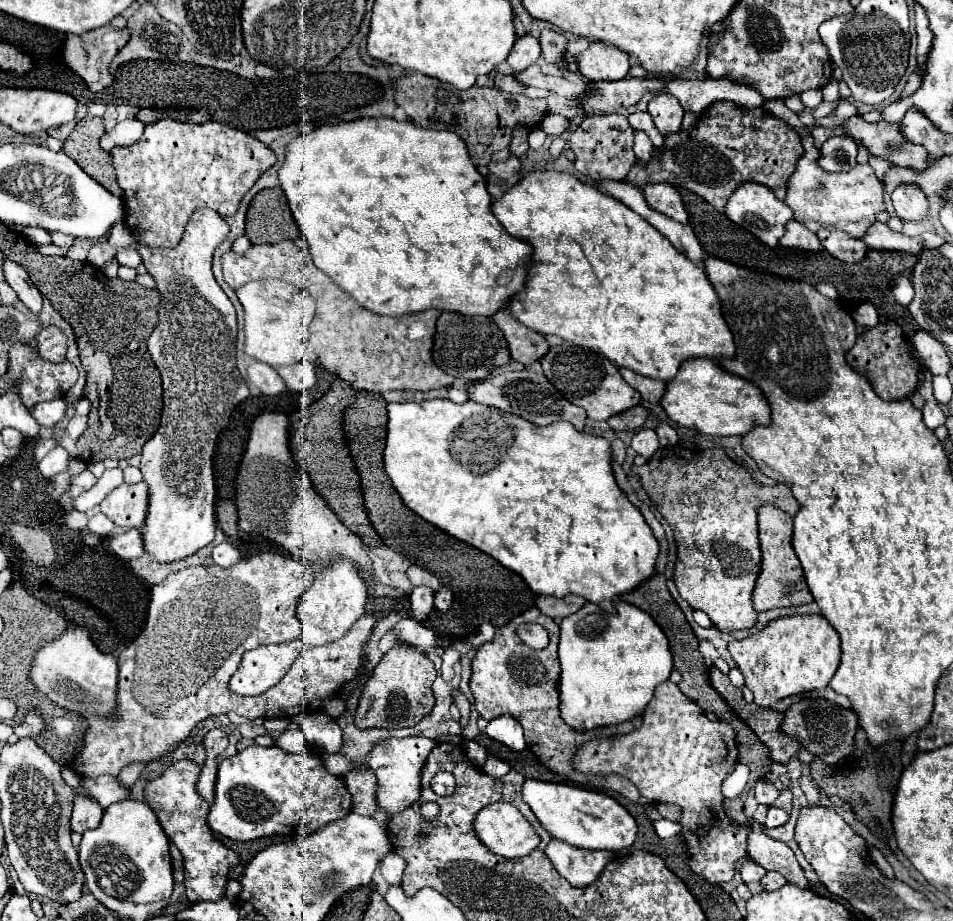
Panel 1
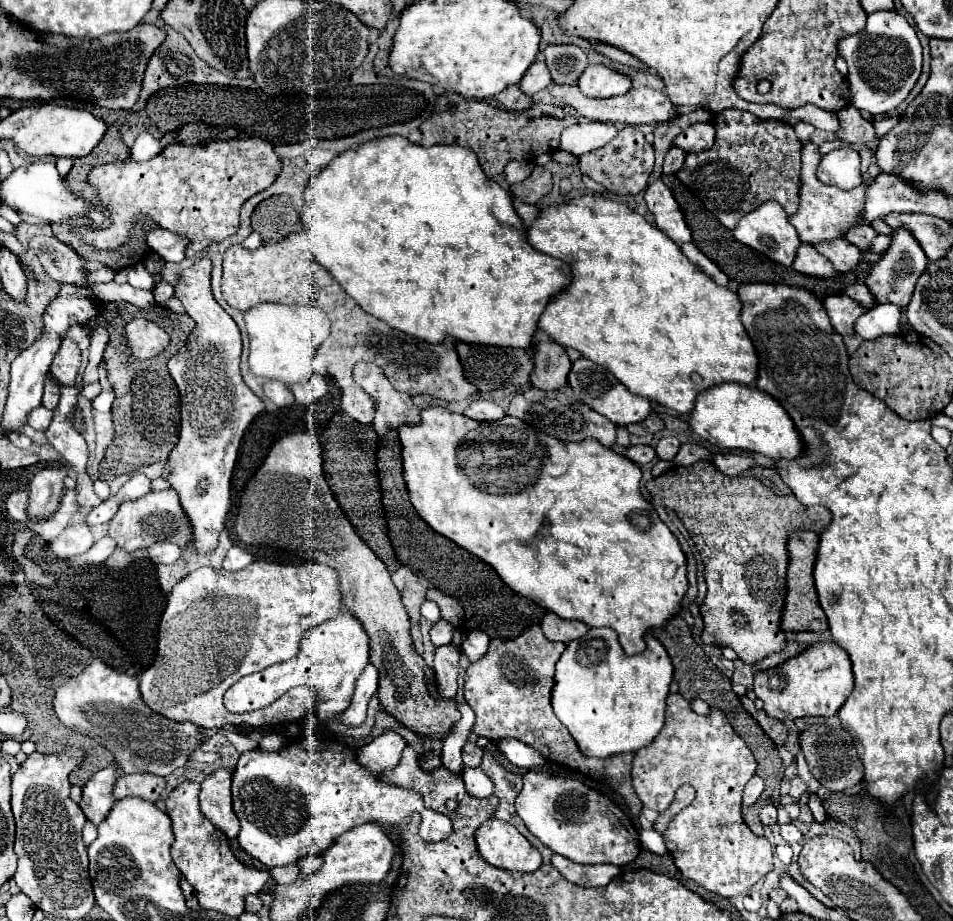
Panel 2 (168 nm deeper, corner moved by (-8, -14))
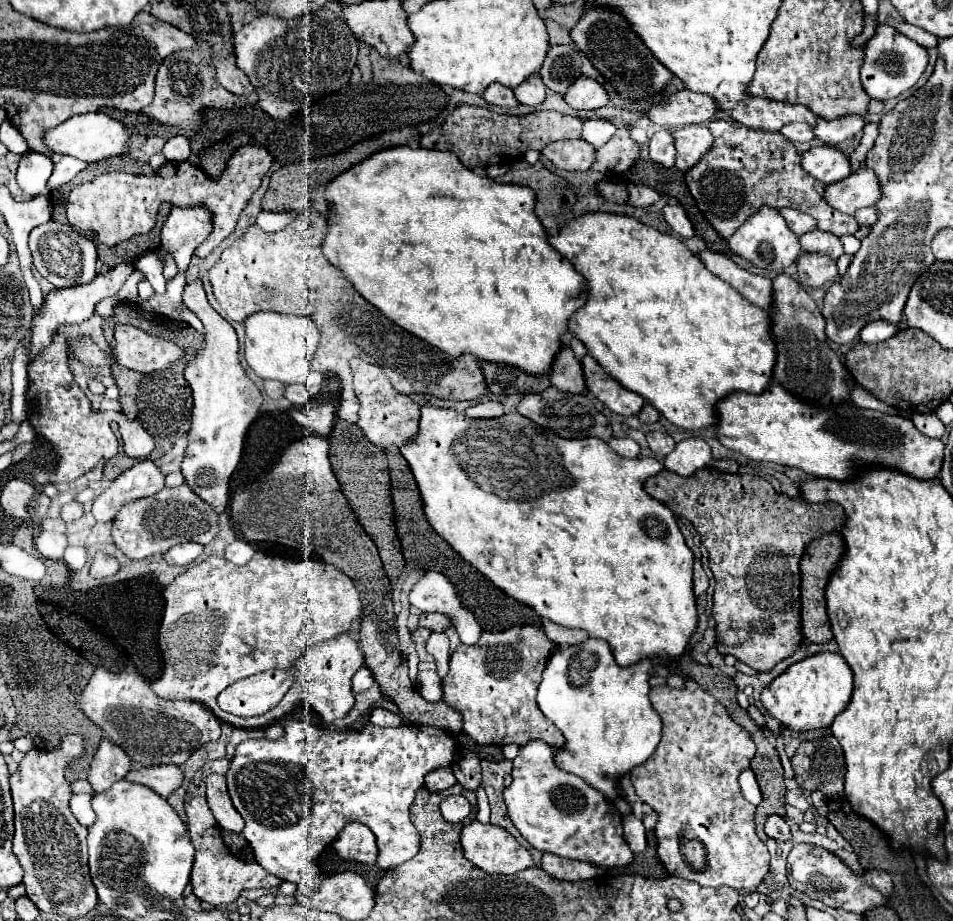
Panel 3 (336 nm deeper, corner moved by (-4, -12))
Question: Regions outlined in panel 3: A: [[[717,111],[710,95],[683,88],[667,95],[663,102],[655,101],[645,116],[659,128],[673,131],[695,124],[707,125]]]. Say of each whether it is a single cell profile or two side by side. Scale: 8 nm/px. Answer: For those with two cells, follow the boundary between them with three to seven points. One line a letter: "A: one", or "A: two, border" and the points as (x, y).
A: one

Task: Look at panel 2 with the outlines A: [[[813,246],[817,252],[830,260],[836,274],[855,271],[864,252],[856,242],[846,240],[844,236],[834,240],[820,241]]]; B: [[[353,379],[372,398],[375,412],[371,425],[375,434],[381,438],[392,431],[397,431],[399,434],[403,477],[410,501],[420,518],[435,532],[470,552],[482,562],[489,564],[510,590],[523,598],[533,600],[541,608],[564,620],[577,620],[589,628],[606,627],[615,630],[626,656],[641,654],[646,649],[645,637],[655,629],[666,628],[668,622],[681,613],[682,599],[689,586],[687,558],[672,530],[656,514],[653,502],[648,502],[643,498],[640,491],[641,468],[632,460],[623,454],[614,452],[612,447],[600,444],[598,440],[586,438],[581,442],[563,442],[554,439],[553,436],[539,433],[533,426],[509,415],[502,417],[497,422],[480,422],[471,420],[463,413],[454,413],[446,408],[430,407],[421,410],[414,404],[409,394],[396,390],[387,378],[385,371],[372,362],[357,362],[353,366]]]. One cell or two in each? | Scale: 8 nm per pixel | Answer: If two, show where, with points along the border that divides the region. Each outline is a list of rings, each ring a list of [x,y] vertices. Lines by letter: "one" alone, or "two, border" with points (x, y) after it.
A: one
B: two, border (421, 410), (421, 419), (417, 423), (405, 424), (397, 431)

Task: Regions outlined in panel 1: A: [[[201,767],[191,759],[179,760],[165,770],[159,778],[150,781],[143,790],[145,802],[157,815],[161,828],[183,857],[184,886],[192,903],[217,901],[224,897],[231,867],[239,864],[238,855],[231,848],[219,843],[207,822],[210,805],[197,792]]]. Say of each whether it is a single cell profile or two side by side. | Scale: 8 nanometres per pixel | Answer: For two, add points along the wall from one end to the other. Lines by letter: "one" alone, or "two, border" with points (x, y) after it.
A: one

